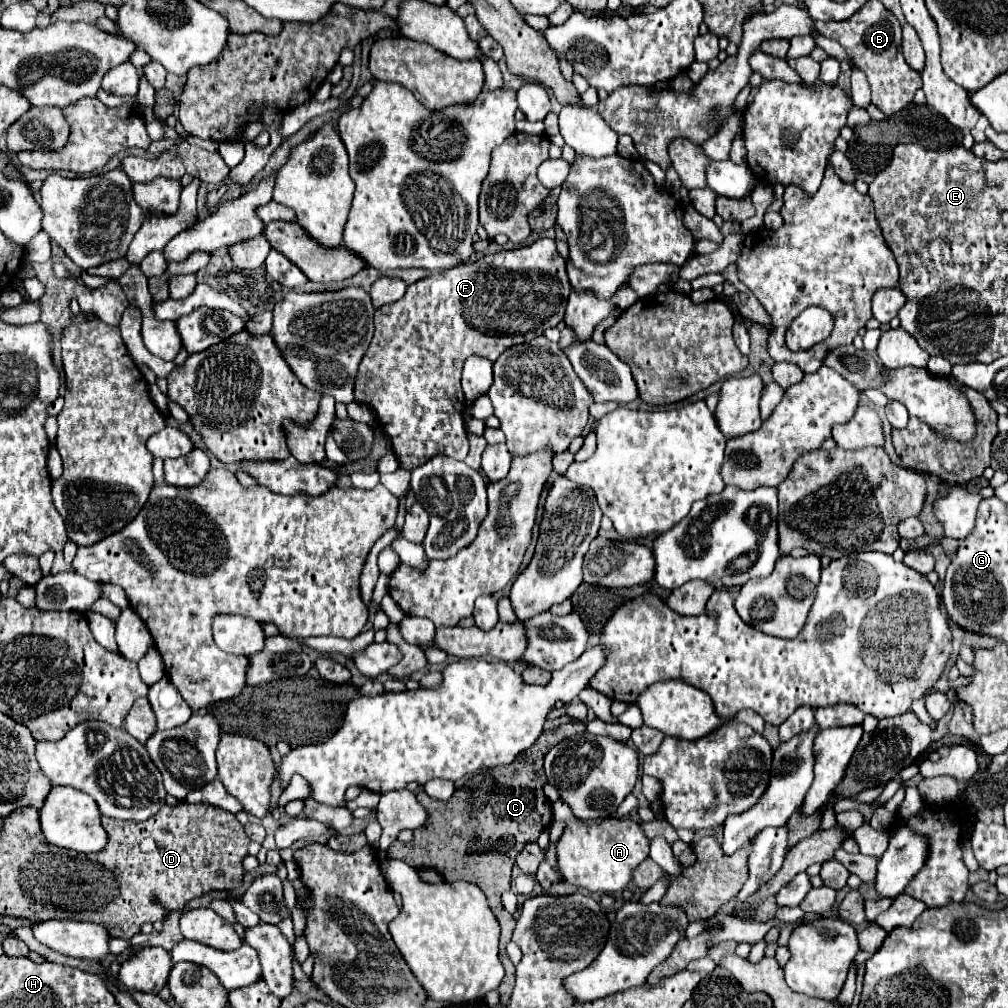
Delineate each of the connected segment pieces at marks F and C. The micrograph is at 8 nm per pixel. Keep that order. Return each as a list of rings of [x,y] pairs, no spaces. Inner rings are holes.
[[[540,238],[530,246],[484,254],[476,262],[460,264],[446,272],[434,272],[410,284],[402,300],[376,310],[376,332],[360,362],[354,396],[356,402],[368,404],[376,412],[378,422],[390,436],[392,448],[404,468],[414,470],[436,454],[444,454],[454,460],[464,460],[468,456],[462,408],[452,408],[452,404],[464,402],[460,374],[466,358],[482,356],[494,362],[506,348],[530,342],[546,328],[558,326],[564,320],[570,290],[566,260],[558,254],[554,240]]]
[[[568,722],[562,724],[554,730],[544,730],[542,736],[534,742],[534,746],[520,754],[518,760],[510,766],[502,768],[492,768],[474,774],[468,778],[468,782],[454,792],[454,796],[446,802],[430,798],[424,790],[418,792],[418,802],[426,806],[428,810],[428,822],[424,828],[414,830],[414,838],[410,842],[394,842],[388,848],[388,858],[392,860],[402,860],[410,864],[412,868],[434,868],[438,870],[446,882],[456,882],[456,880],[466,880],[474,882],[484,890],[488,896],[490,908],[494,910],[502,934],[500,934],[500,960],[504,964],[504,980],[498,986],[500,992],[500,1004],[506,1006],[512,988],[514,988],[514,964],[510,962],[506,954],[506,944],[512,940],[512,932],[516,926],[516,920],[512,914],[502,906],[502,892],[510,890],[510,872],[514,866],[516,856],[522,852],[522,848],[528,842],[536,842],[538,836],[552,824],[552,806],[548,800],[546,806],[546,796],[544,796],[544,764],[542,756],[546,752],[562,742],[564,738],[582,734],[586,730],[586,724],[582,722]]]

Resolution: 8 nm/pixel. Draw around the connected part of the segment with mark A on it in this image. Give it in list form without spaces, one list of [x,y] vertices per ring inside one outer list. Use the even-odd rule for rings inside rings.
[[[608,818],[594,828],[570,822],[558,840],[558,870],[566,882],[590,892],[618,892],[630,884],[634,868],[648,858],[648,850],[650,840],[634,820]]]

